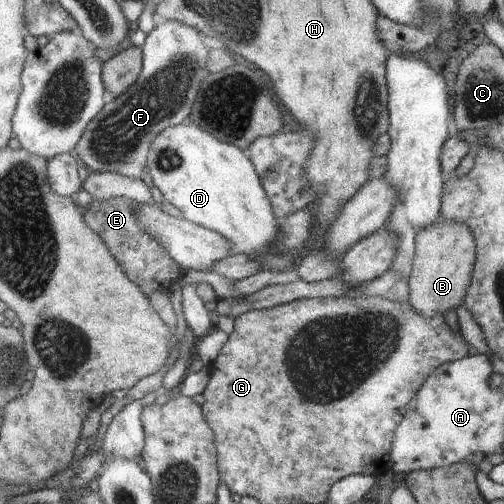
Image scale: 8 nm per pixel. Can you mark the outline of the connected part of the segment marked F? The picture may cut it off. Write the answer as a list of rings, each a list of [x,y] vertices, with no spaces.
[[[178,20],[160,22],[147,34],[141,46],[144,66],[140,78],[124,94],[105,104],[74,148],[73,154],[90,172],[117,172],[140,178],[144,169],[148,171],[150,146],[160,132],[188,119],[198,88],[209,75],[206,62],[210,51],[202,42],[204,38],[206,35],[200,30]]]

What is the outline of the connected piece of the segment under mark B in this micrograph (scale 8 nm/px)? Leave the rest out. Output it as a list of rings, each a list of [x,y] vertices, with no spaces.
[[[441,216],[435,225],[421,229],[415,236],[415,253],[409,276],[409,303],[422,316],[444,315],[463,304],[472,280],[476,245],[470,229],[464,223],[444,221]]]

